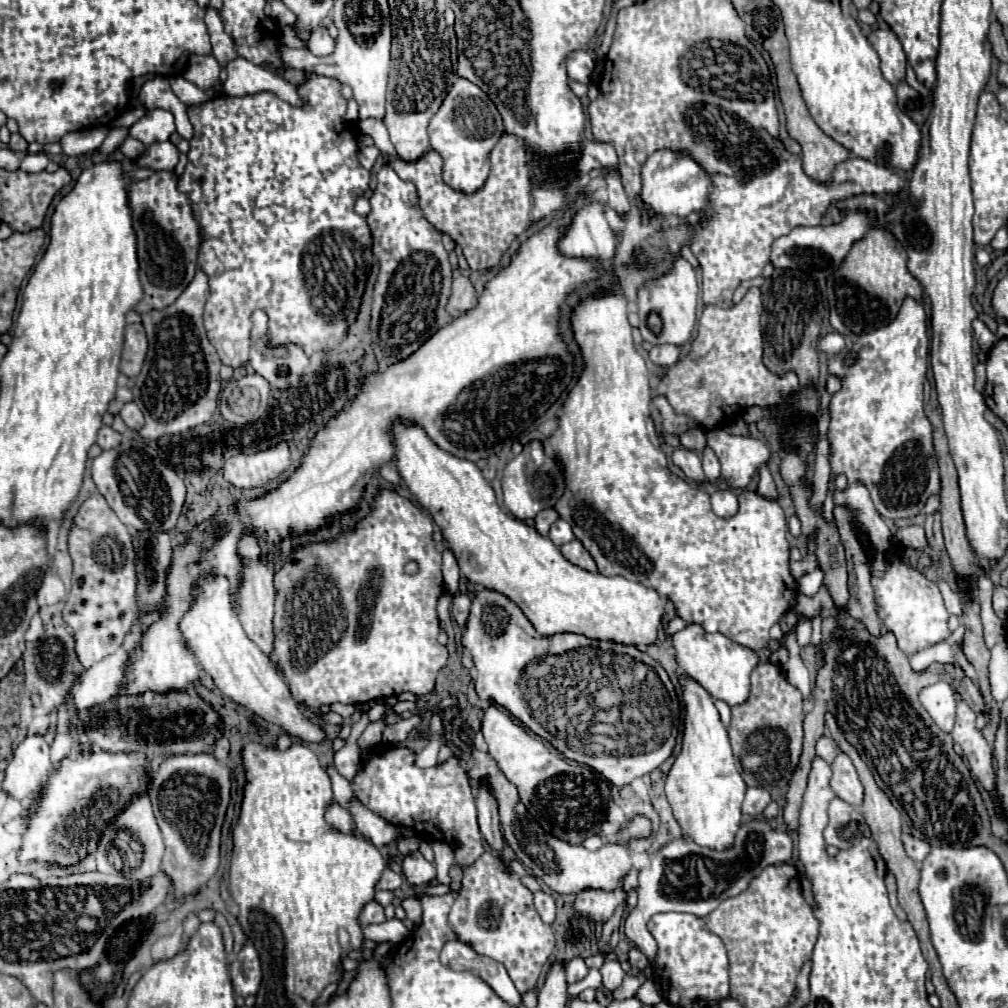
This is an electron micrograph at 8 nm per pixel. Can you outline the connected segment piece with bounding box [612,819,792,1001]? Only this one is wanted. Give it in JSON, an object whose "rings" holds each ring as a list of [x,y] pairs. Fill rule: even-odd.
{"rings":[[[756,819],[742,825],[740,831],[736,833],[734,849],[728,849],[722,853],[708,849],[708,847],[700,847],[688,837],[674,839],[668,845],[664,845],[660,851],[656,851],[652,855],[650,867],[640,871],[638,905],[628,913],[628,917],[624,921],[624,935],[640,951],[646,953],[650,966],[647,966],[640,976],[625,975],[622,987],[612,993],[614,999],[616,1001],[630,999],[630,997],[634,997],[636,989],[644,981],[654,979],[652,965],[654,965],[654,955],[656,955],[656,941],[646,929],[646,923],[652,915],[662,913],[662,911],[682,911],[682,913],[706,917],[708,913],[712,913],[718,907],[720,901],[742,893],[748,887],[750,879],[756,877],[764,867],[786,863],[790,859],[792,859],[790,833],[778,833],[778,831],[770,829],[770,825],[766,821],[756,821]]]}

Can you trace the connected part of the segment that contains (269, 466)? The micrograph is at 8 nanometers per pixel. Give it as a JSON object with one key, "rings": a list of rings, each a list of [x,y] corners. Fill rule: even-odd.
{"rings":[[[280,443],[268,451],[260,451],[254,455],[234,455],[230,457],[224,467],[224,479],[234,487],[260,487],[266,481],[274,479],[282,471],[292,465],[288,443]]]}

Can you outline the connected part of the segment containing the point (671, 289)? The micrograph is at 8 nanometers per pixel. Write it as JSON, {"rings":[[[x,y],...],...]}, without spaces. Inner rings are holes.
{"rings":[[[680,257],[674,265],[674,269],[656,279],[646,283],[644,289],[638,291],[638,315],[640,315],[640,331],[642,331],[642,339],[652,343],[652,345],[662,345],[662,343],[670,343],[670,345],[678,345],[684,347],[690,337],[692,337],[692,329],[696,325],[696,309],[698,309],[698,283],[696,283],[696,275],[692,265]],[[650,313],[658,313],[662,319],[662,333],[654,335],[648,327],[646,327],[646,319]]]}

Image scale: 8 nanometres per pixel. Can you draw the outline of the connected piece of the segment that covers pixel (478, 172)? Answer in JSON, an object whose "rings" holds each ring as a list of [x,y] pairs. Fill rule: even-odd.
{"rings":[[[460,77],[448,91],[446,99],[442,101],[438,113],[432,117],[428,127],[430,145],[444,159],[444,181],[456,191],[464,193],[478,191],[488,179],[490,171],[488,153],[492,151],[502,133],[504,133],[502,117],[494,103],[490,105],[490,97],[480,87]]]}

